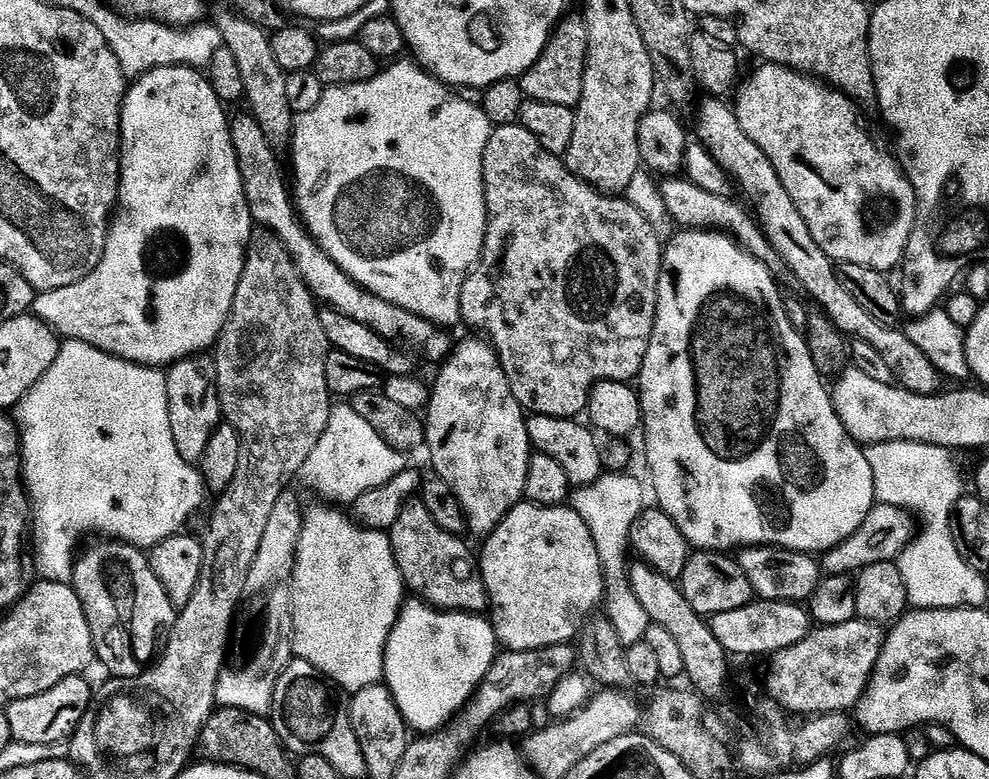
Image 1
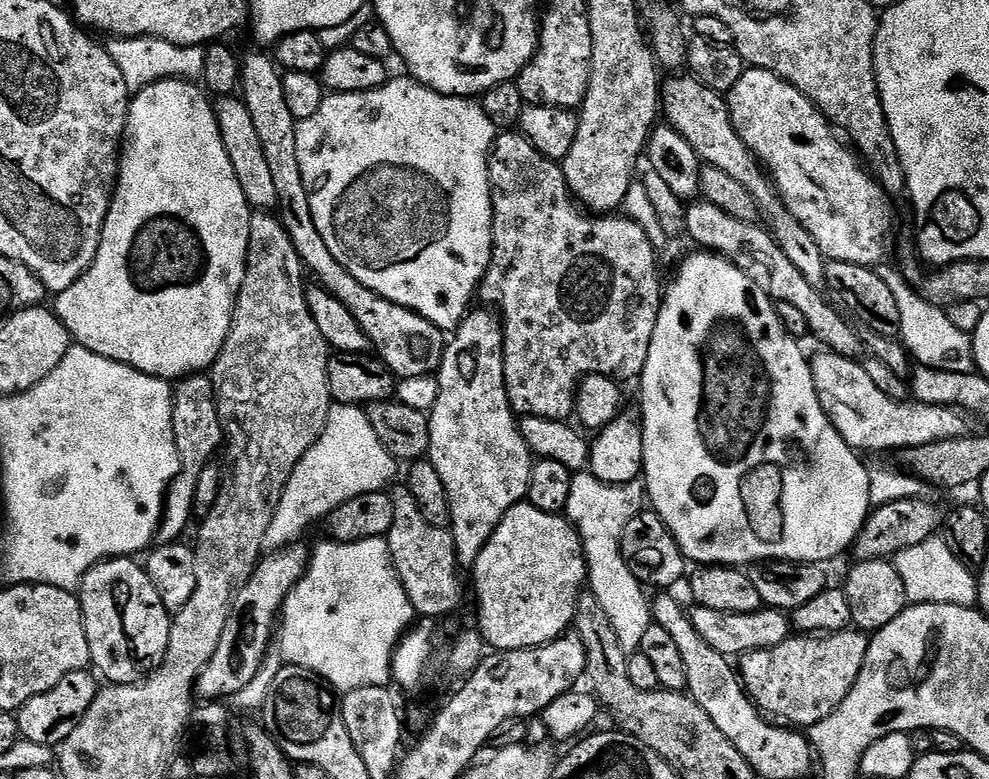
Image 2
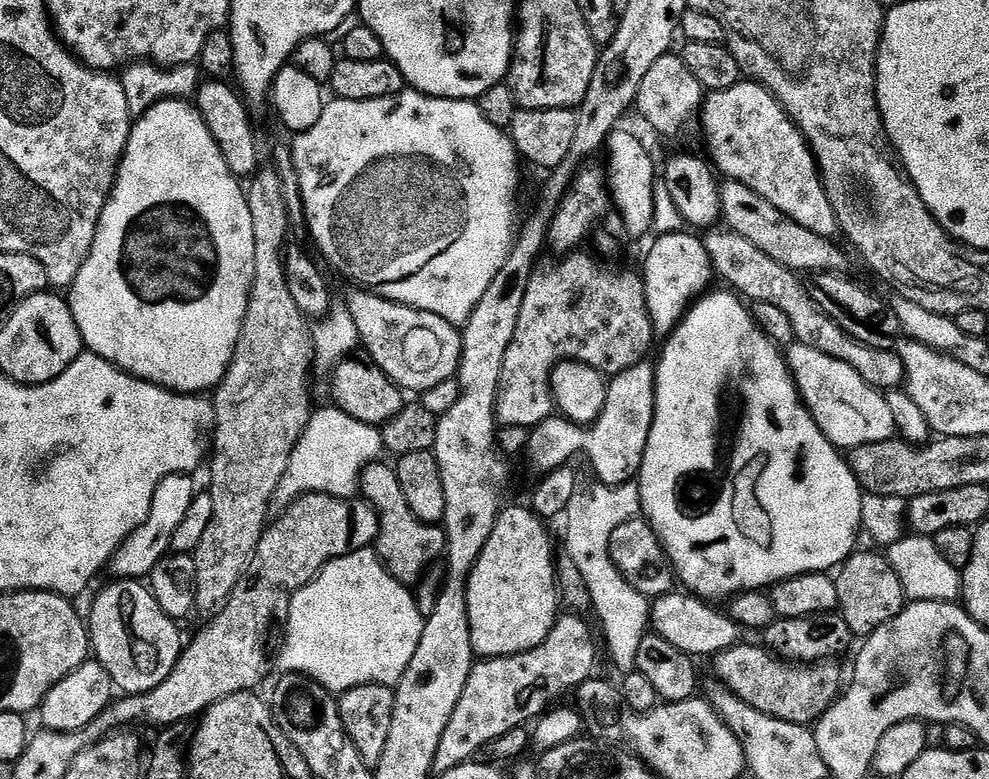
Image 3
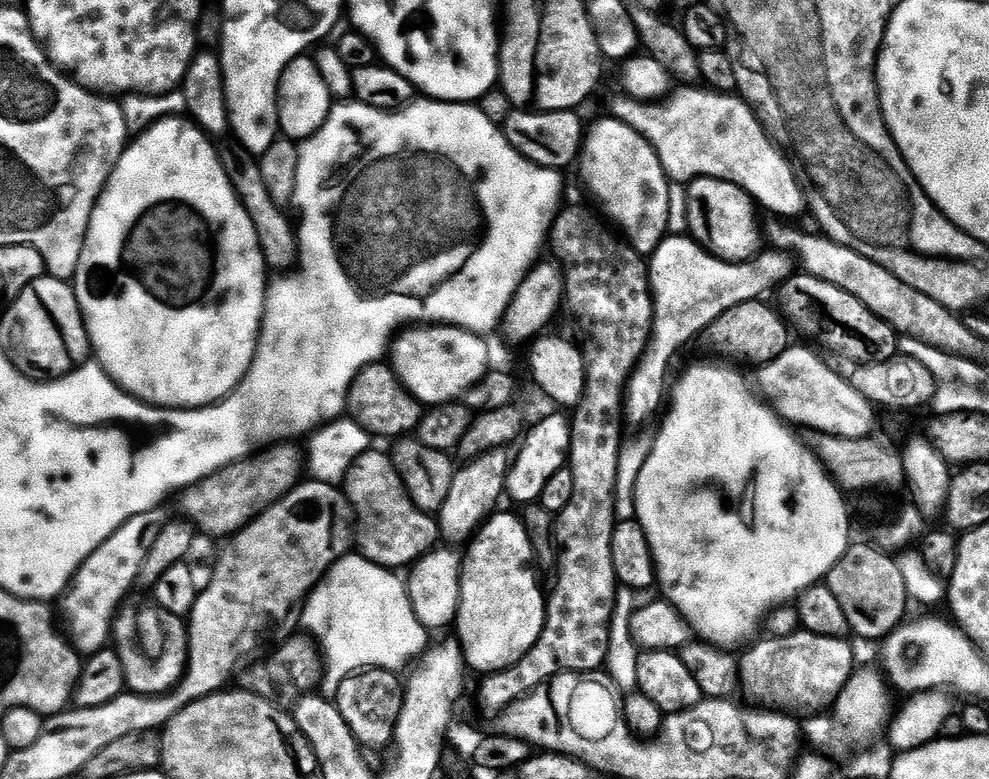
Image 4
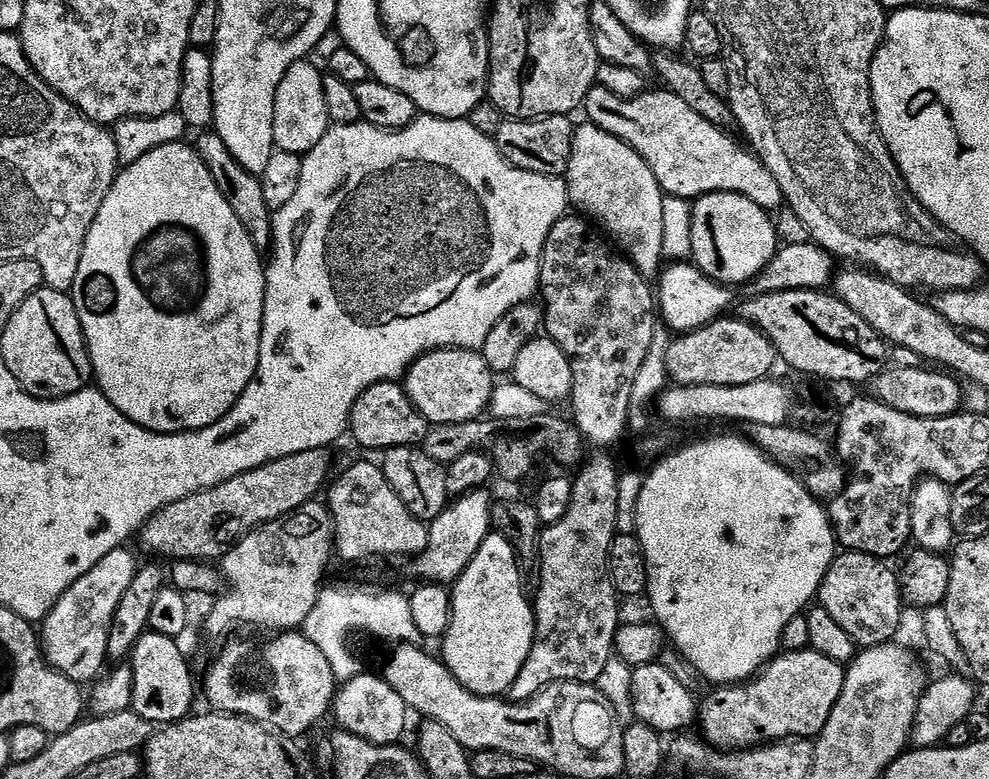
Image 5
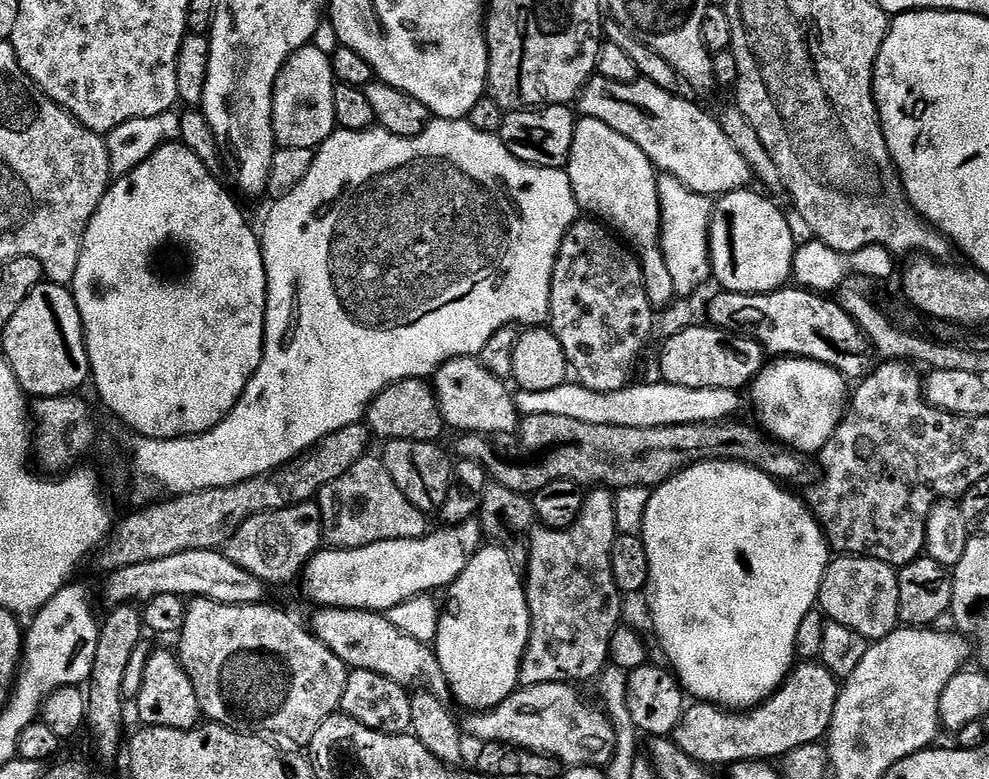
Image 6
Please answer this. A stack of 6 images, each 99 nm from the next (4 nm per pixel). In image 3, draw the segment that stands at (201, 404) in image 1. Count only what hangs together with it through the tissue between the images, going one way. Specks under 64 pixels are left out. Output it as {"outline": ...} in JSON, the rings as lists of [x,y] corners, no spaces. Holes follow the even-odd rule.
{"outline":[[[172,473],[162,480],[155,488],[151,510],[144,523],[140,524],[115,549],[109,557],[108,568],[116,578],[144,578],[152,572],[154,566],[169,551],[174,530],[182,522],[183,515],[190,508],[190,502],[196,493],[196,486],[189,475]]]}

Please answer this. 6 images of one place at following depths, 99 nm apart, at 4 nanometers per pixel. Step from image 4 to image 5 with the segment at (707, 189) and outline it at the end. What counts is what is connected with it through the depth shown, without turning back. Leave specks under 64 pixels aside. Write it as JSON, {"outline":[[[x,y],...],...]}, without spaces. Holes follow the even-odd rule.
{"outline":[[[707,192],[692,204],[693,247],[695,255],[700,255],[699,263],[705,269],[714,267],[720,271],[719,279],[728,284],[752,280],[776,256],[776,228],[772,225],[769,209],[763,208],[748,196],[737,192]]]}

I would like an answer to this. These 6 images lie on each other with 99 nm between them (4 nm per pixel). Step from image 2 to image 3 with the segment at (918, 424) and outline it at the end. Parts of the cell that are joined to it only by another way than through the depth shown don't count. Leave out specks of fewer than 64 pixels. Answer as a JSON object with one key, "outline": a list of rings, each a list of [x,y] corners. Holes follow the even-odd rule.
{"outline":[[[791,343],[785,351],[801,400],[808,407],[824,437],[836,448],[851,450],[864,444],[893,439],[897,430],[890,409],[886,406],[884,392],[872,388],[856,370],[844,362],[813,350],[805,344]]]}

